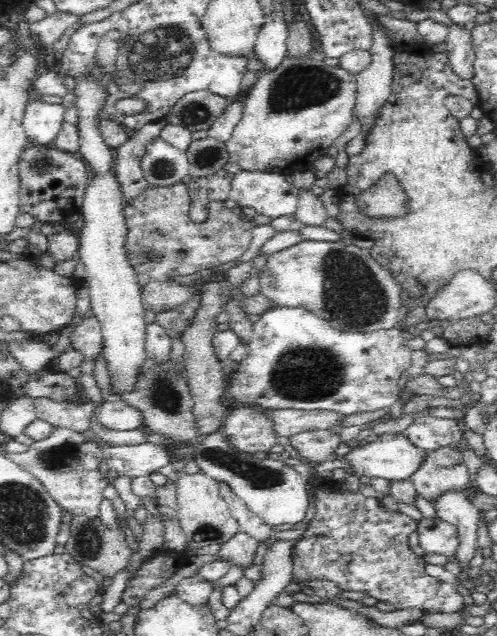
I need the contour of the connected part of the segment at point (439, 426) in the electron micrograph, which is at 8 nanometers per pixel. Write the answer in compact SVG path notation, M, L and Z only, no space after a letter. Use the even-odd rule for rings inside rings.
M418 415L403 431L403 434L421 452L459 442L463 432L454 419L438 419L429 415Z

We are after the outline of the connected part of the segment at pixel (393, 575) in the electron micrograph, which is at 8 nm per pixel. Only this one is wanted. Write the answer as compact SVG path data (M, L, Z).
M318 490L315 500L315 516L308 523L303 537L294 548L294 572L291 582L309 586L314 581L330 581L340 592L364 592L380 602L389 602L398 610L418 608L424 613L460 612L464 604L464 596L454 585L443 582L425 572L425 560L412 552L408 536L416 528L416 520L401 511L391 512L380 504L380 498L368 498L361 493L334 494L332 490Z

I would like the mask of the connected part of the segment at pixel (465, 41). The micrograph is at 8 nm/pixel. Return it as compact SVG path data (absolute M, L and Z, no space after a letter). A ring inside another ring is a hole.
M452 21L448 26L446 38L447 53L450 65L454 71L464 79L470 80L472 74L472 59L474 59L474 49L472 42L472 30L468 30L464 25Z

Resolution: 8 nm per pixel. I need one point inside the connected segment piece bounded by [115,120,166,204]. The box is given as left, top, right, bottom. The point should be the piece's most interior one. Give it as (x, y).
(128, 158)

